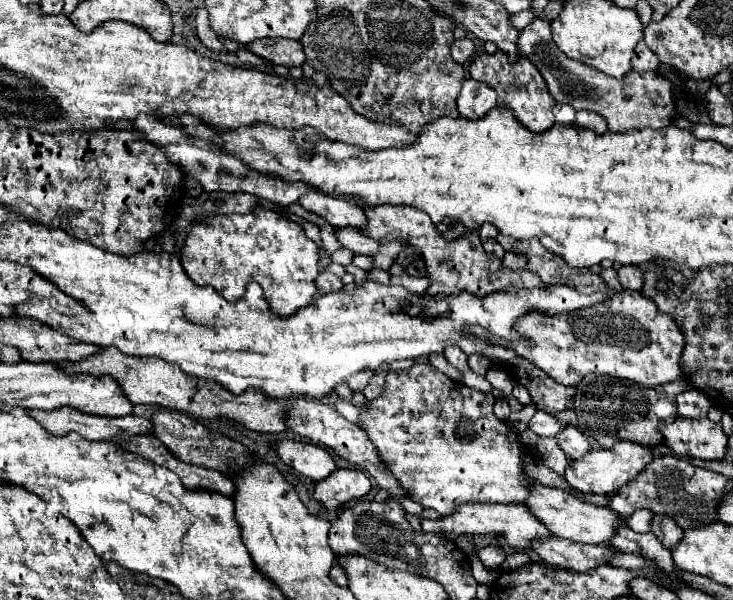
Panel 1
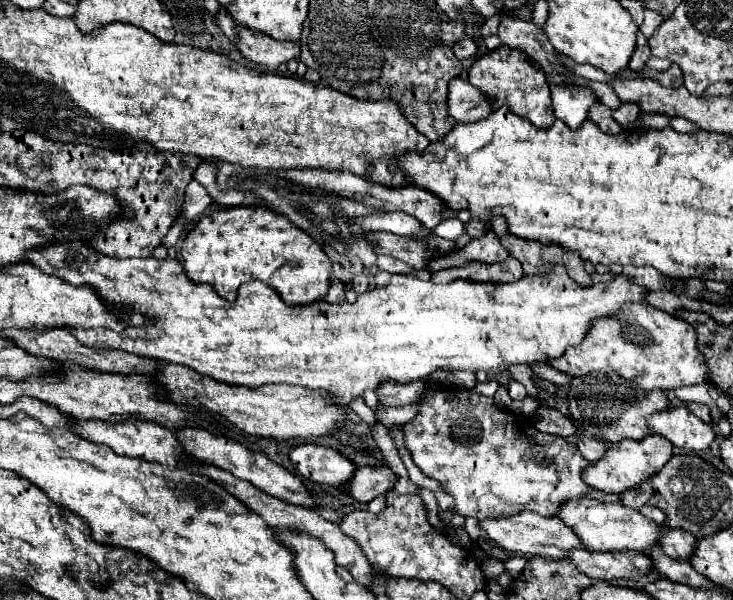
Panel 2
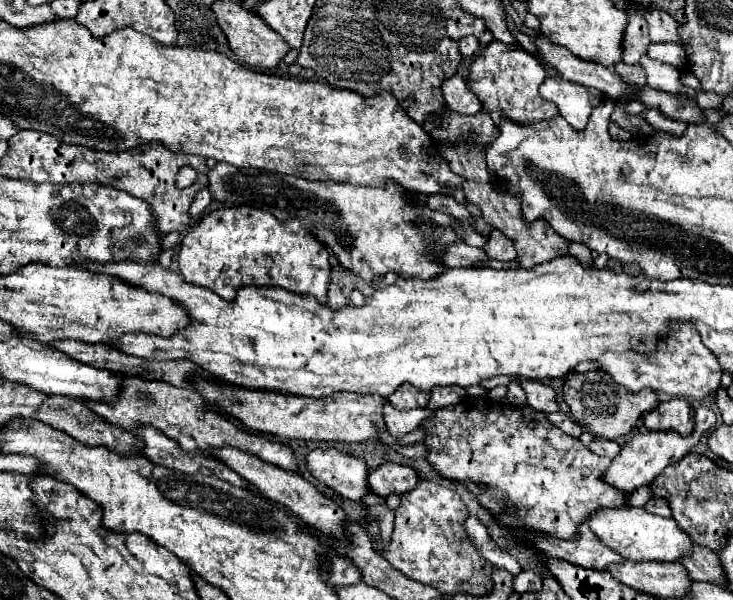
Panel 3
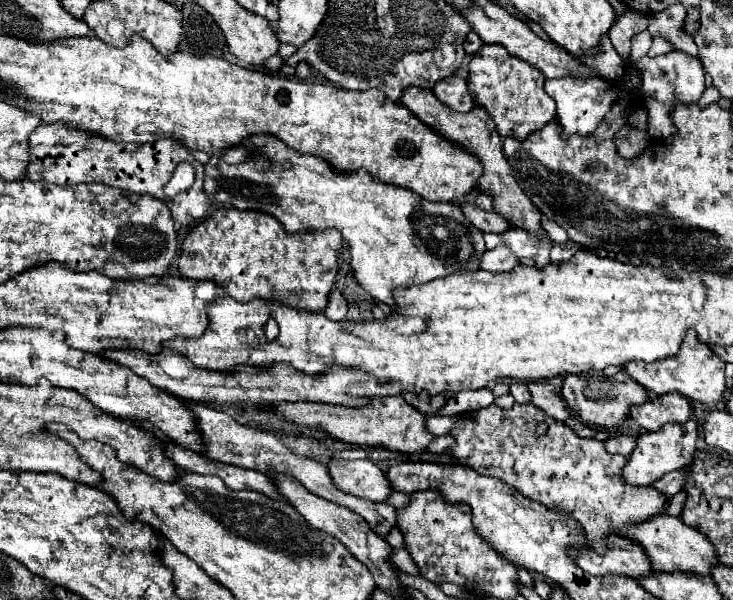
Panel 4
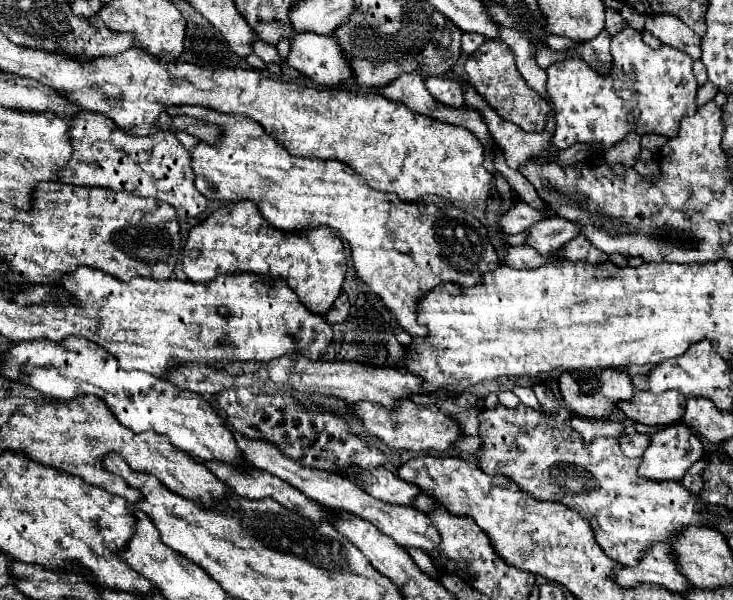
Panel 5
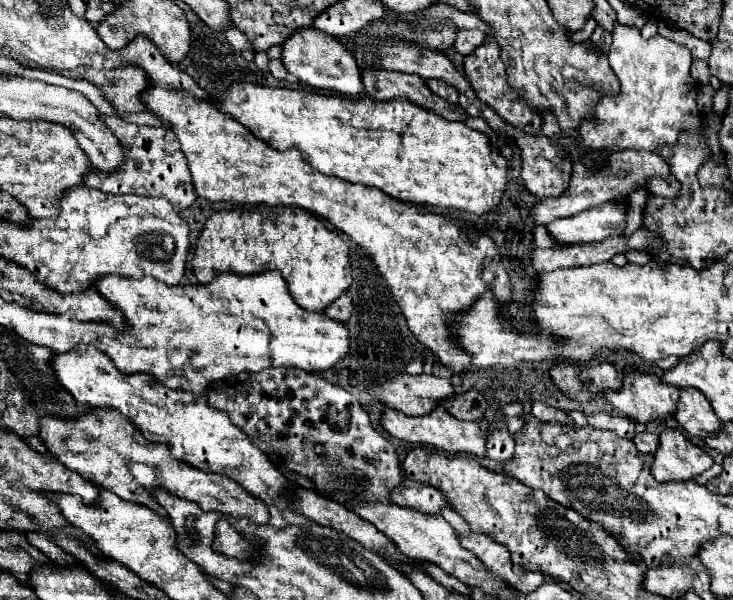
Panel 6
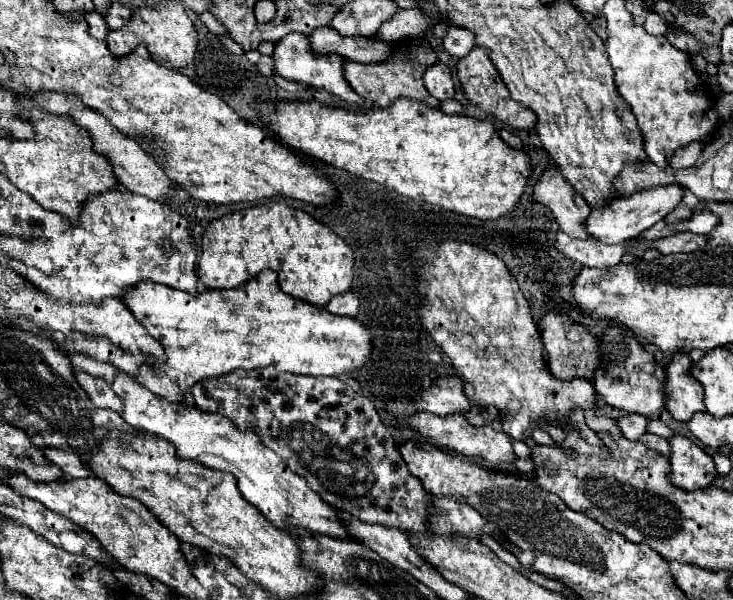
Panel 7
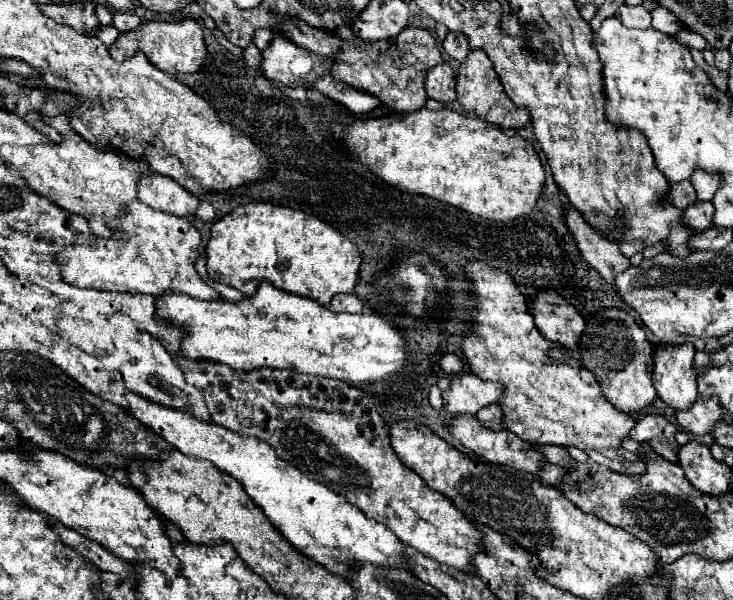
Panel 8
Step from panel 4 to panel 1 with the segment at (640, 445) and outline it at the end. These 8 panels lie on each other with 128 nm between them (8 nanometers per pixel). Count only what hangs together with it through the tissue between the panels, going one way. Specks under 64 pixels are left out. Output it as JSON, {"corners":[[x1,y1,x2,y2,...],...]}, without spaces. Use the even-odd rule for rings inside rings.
{"corners":[[616,442,612,448,602,448,602,450,594,450,584,454,578,460,572,460,564,472,566,482,580,490,580,492,590,492,590,494,610,494,616,492,616,488,624,486,628,480,634,480,640,470,654,458,652,448,644,448,640,444,632,444,632,442]]}

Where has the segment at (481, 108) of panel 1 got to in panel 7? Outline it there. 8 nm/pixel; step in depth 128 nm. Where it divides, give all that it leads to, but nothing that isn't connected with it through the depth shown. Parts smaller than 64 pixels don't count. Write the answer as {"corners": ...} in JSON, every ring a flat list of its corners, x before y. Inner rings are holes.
{"corners":[[436,62,432,64,426,72,424,72,424,86,428,88,428,92,438,98,440,102,442,100,448,100,448,98,454,98,456,94,456,88,454,88,454,82,452,82,452,76,450,76,450,68,442,62]]}

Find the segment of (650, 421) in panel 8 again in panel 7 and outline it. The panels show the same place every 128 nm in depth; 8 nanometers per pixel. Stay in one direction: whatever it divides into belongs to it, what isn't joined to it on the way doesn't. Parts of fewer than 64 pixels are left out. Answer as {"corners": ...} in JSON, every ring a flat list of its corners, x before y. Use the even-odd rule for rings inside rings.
{"corners":[[626,414,622,418,616,418,616,426,620,428,622,436,628,440,638,440,638,436,642,436,646,432,646,424,648,424,648,420,644,416]]}

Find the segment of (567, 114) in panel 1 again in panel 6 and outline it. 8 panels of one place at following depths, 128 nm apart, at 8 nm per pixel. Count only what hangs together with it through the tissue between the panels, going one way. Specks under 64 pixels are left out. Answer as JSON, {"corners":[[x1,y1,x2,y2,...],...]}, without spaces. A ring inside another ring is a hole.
{"corners":[[616,22,608,59,620,82,620,94,600,96,592,120,580,124,578,134,586,150,620,152,632,146,654,152,664,144,674,146,682,130,702,124,702,114,696,108,696,82,690,76,692,56,684,46,662,36,644,40,638,28]]}

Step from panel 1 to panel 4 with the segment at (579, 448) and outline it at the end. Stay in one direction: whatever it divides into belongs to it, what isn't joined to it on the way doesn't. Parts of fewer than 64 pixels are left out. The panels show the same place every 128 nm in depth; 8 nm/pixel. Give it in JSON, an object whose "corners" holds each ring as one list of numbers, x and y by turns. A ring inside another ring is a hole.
{"corners":[[610,436,610,438,604,440,604,448,610,454,630,456,634,446,636,446,636,438,634,436]]}

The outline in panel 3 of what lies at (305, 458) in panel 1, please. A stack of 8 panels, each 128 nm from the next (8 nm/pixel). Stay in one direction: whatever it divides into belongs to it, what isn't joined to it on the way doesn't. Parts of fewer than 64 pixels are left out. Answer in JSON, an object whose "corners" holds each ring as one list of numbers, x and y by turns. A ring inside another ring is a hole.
{"corners":[[312,450,306,456,308,472,328,488,332,488,338,496,348,500,360,500,368,494,366,488,366,462,362,458,330,450]]}

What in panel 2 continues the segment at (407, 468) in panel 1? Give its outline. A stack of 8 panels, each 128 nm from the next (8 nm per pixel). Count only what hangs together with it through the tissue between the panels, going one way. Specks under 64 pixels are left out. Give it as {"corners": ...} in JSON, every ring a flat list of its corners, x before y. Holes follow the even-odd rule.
{"corners":[[438,386,426,388,420,400,416,402,418,414,400,426,404,432,404,444,410,452,414,464,428,478,434,478,446,494,454,498,454,514,472,516,484,520,488,516,512,516,522,510,532,510,540,516,556,516,558,504,570,498,582,498,588,490,588,484,580,480,580,472,588,468,588,460,580,456,578,448,566,442,560,436,550,436,538,432,532,422,520,414,496,408,492,398,480,396,474,390,458,386]]}

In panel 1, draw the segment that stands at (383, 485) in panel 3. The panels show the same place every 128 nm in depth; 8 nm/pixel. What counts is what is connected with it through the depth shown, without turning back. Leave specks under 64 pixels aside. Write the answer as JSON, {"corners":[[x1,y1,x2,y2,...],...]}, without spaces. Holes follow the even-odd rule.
{"corners":[[334,470,328,478,316,482,314,498,326,508,336,510,350,500,370,492,370,480,360,470]]}

